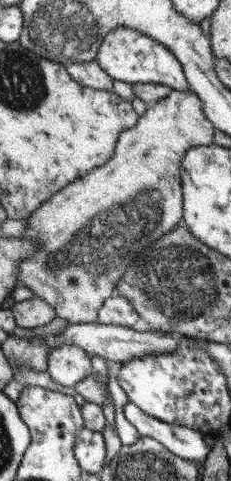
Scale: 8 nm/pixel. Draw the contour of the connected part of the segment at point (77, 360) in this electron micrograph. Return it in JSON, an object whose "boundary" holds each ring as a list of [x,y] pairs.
{"boundary":[[[59,345],[47,354],[45,372],[57,386],[73,388],[92,371],[89,356],[77,345]]]}

